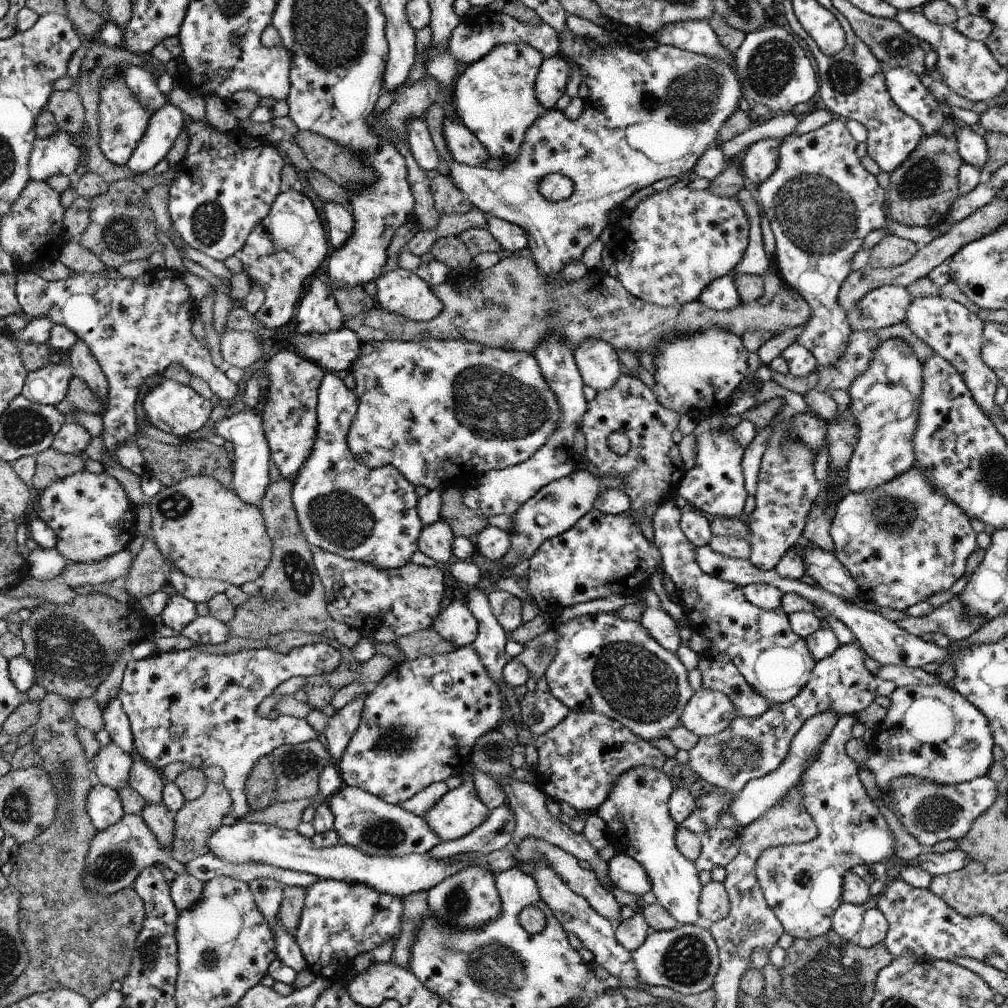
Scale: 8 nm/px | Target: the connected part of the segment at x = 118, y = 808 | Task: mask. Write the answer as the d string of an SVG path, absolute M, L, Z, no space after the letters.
M99 782L88 796L88 813L98 830L108 829L124 817L121 795L114 788Z

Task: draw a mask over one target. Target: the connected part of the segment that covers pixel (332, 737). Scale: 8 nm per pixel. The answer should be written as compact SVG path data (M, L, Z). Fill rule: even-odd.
M367 693L356 696L350 704L346 704L328 719L328 726L322 733L325 745L329 747L333 762L342 758L361 724L362 710L364 710Z

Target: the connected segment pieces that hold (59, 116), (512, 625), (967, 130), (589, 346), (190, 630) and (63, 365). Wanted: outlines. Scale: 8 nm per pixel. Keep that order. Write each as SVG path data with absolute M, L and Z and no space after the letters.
M53 90L47 99L46 108L56 119L59 130L68 134L86 130L86 110L76 90Z
M494 590L487 597L496 620L505 632L513 632L523 624L523 602L518 597L502 590Z
M969 126L955 127L955 135L963 162L968 162L980 170L984 168L984 162L988 160L988 145L982 130Z
M584 338L584 342L573 351L573 355L586 386L600 392L610 390L618 382L622 366L616 352L610 342Z
M210 613L206 616L196 615L196 618L180 632L180 635L196 644L222 644L230 636L225 622L216 620Z
M63 353L62 357L62 362L50 362L38 370L29 372L21 392L24 398L46 405L56 405L66 398L75 371L66 353Z

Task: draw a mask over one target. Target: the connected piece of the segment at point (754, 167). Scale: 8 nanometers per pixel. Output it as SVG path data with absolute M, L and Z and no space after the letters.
M782 139L759 140L751 144L740 157L741 171L751 188L768 180L778 166L778 148Z

